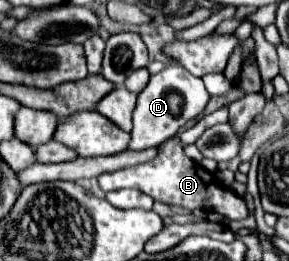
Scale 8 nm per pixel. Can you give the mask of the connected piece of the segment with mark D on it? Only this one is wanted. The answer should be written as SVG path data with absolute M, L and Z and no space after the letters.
M167 66L165 70L153 74L147 82L147 86L137 94L137 106L133 110L133 130L131 130L131 142L129 150L143 150L151 146L159 146L171 136L177 134L177 130L189 122L191 118L199 116L209 100L209 92L201 78L191 76L185 72L185 68Z

